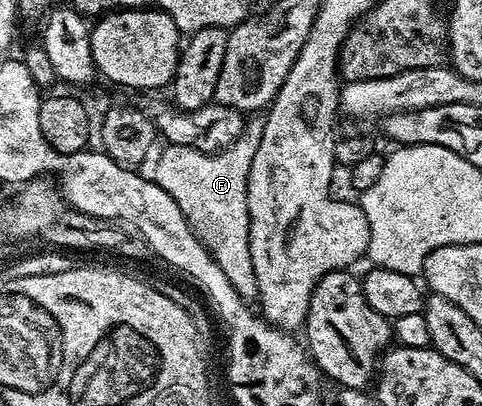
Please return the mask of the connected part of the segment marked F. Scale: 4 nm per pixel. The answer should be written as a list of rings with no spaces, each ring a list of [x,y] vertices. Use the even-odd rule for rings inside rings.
[[[247,121],[240,138],[229,148],[216,154],[202,154],[186,145],[167,145],[156,162],[153,181],[164,188],[177,202],[181,214],[191,229],[210,251],[224,271],[224,276],[236,289],[240,300],[253,305],[258,298],[255,266],[250,250],[250,217],[248,216],[247,186],[252,157],[263,135],[263,121]]]

